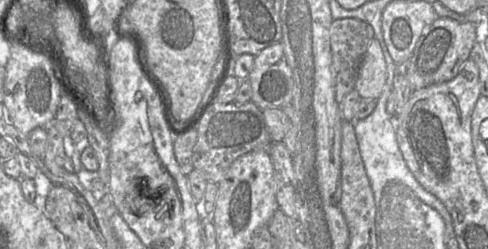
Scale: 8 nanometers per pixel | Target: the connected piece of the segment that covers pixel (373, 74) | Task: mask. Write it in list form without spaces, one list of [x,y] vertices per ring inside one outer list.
[[[375,37],[370,41],[360,64],[355,88],[363,99],[381,96],[387,80],[387,65],[381,45]]]

